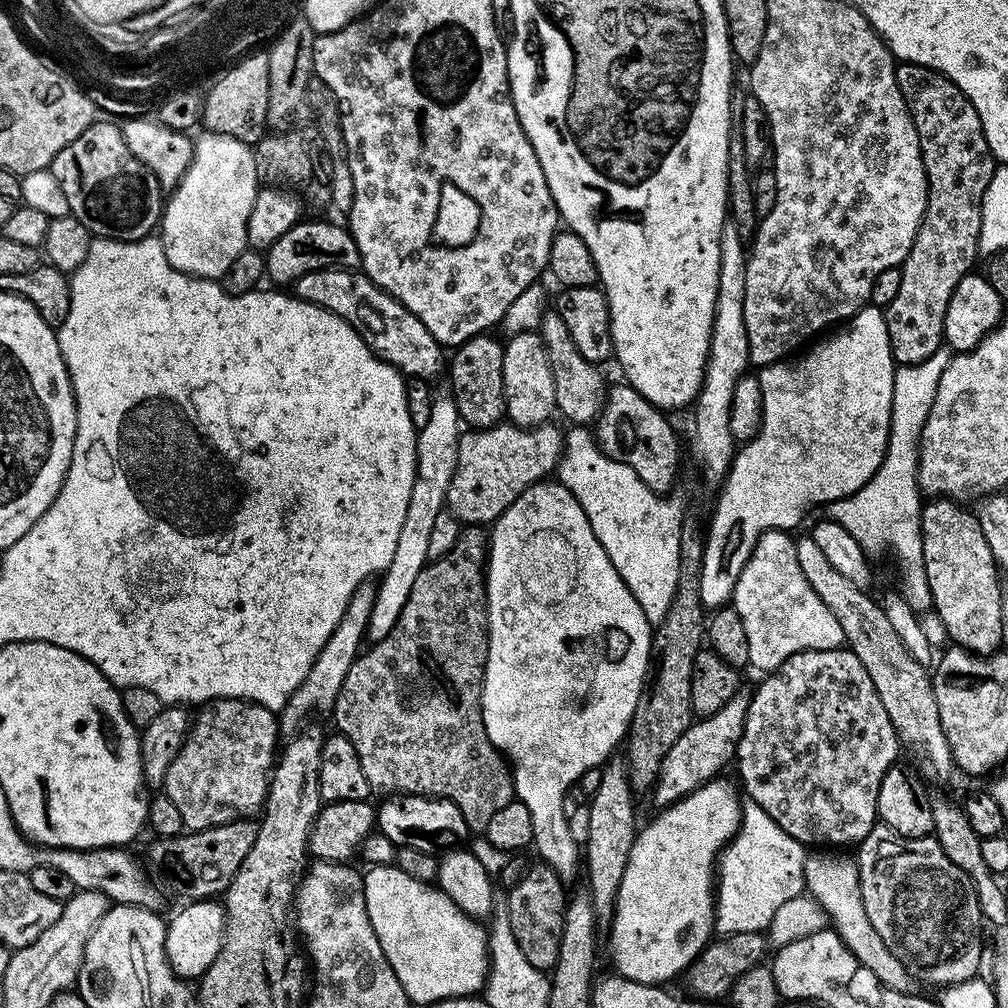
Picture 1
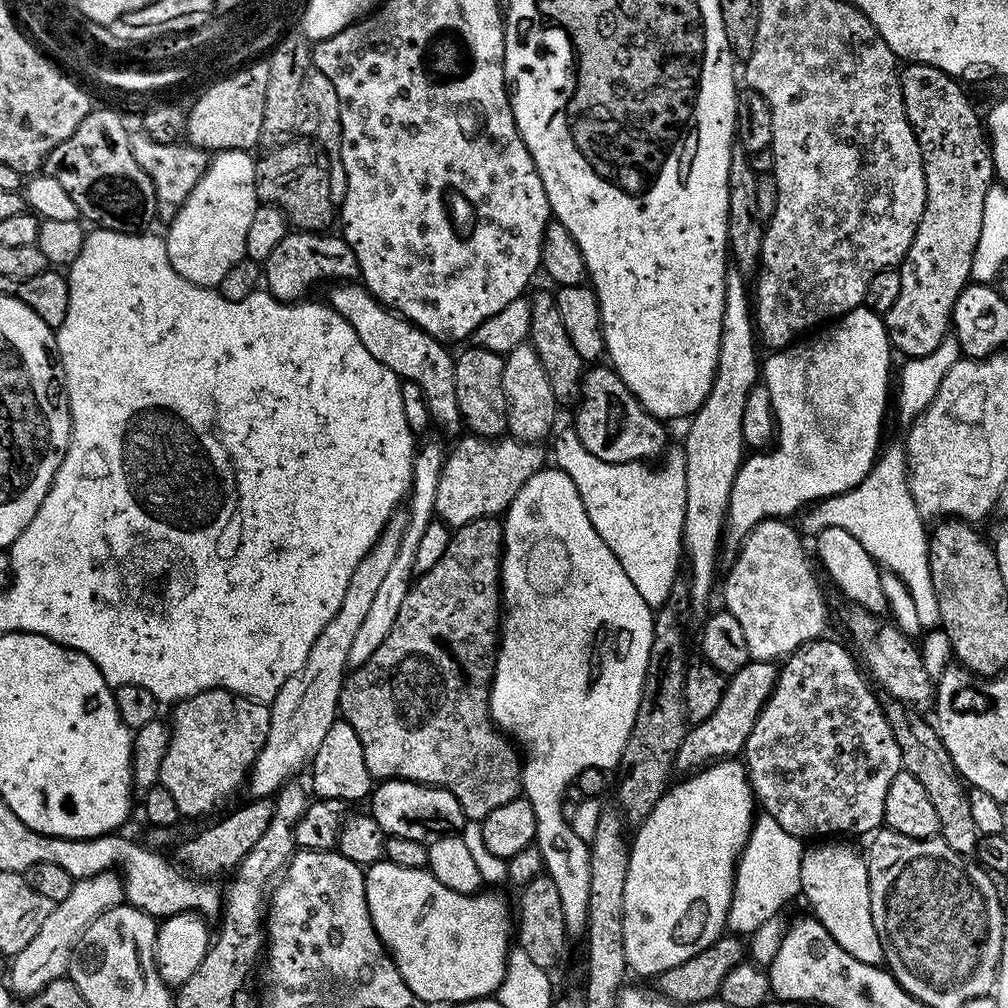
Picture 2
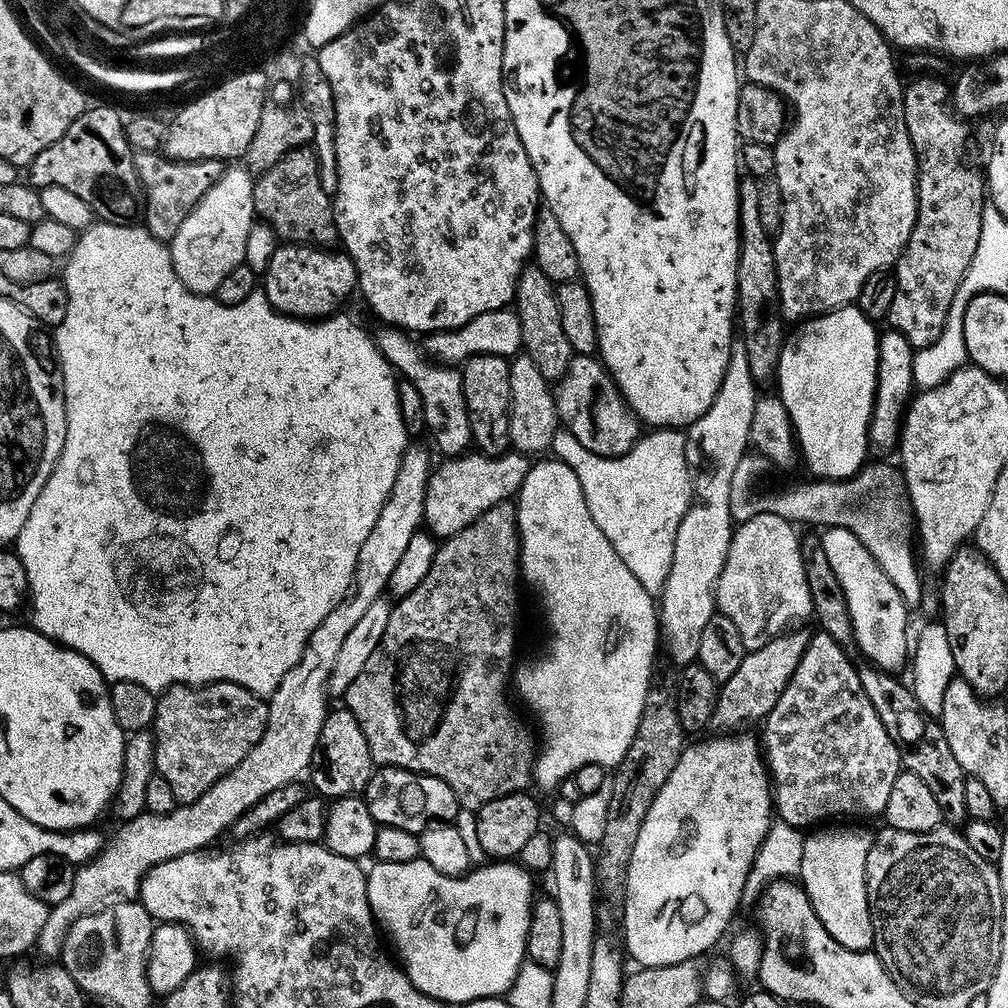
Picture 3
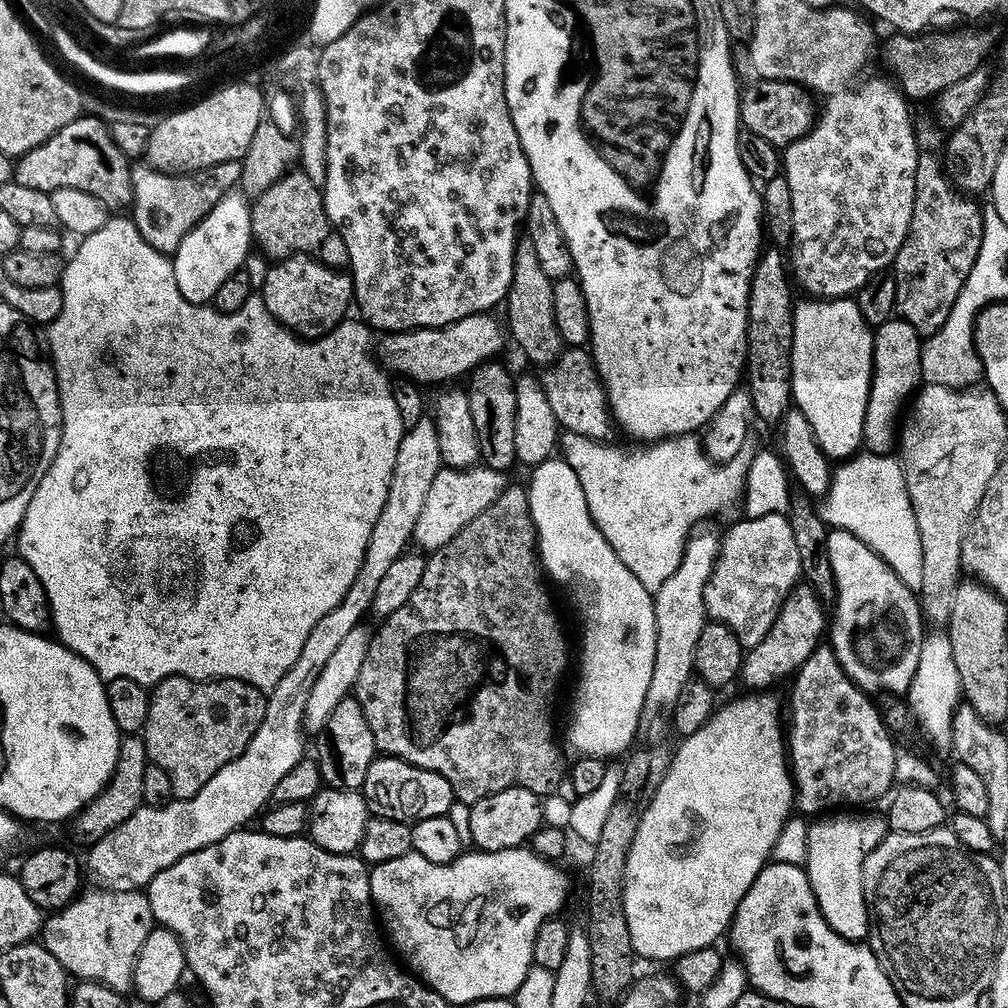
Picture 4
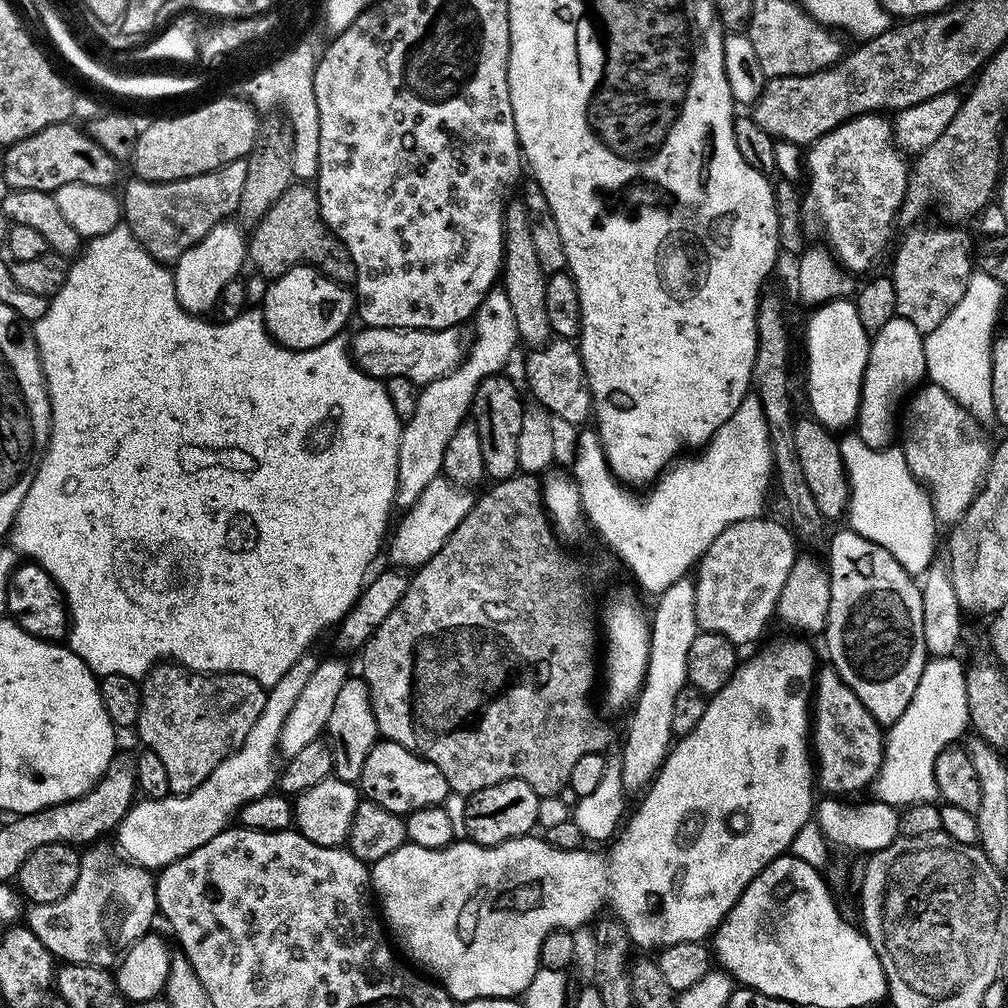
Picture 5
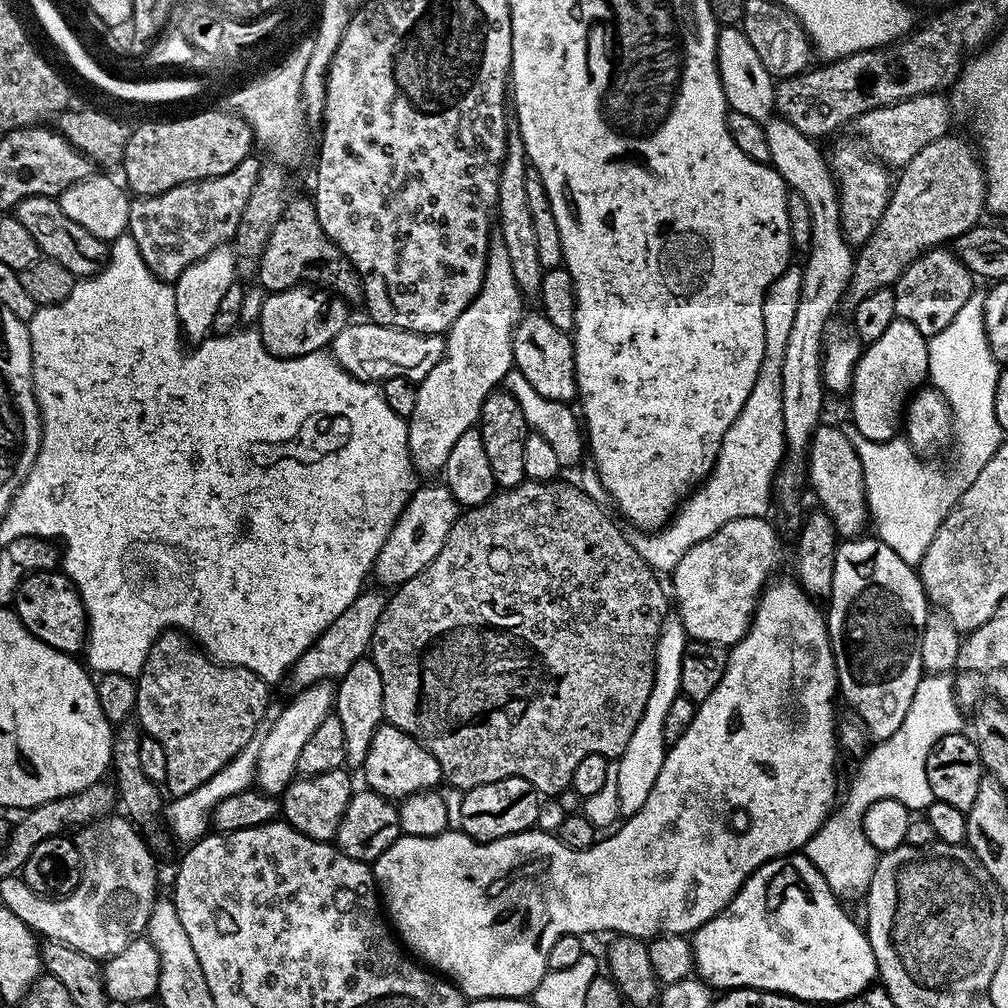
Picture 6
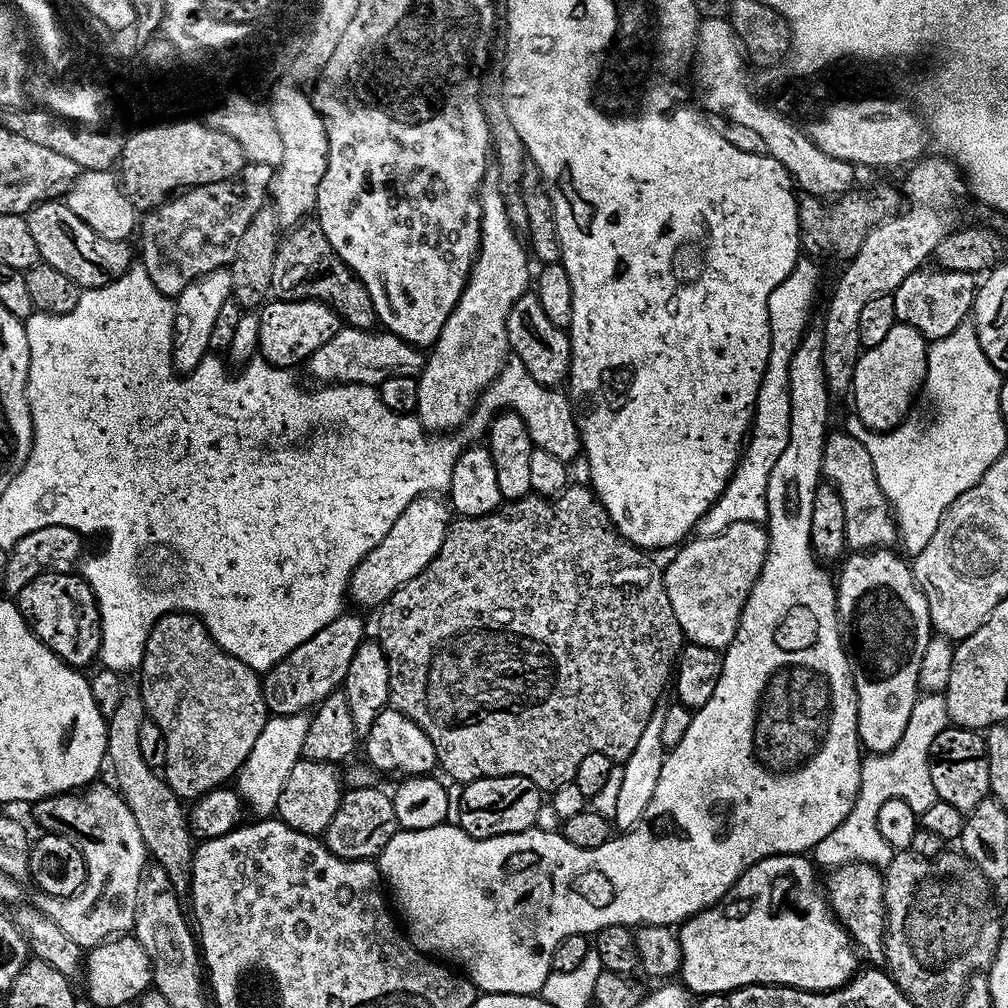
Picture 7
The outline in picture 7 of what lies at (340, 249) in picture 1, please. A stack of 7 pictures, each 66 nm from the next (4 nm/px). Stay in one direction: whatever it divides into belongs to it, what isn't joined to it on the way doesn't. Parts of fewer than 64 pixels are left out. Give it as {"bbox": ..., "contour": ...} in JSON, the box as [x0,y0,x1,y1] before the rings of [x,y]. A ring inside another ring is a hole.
{"bbox":[256,299,342,369],"contour":[[[269,299],[267,303],[259,309],[260,321],[256,324],[256,340],[260,343],[259,355],[267,364],[272,364],[275,368],[295,369],[296,364],[303,365],[322,342],[330,342],[334,334],[342,327],[342,321],[331,304],[324,304],[321,300],[278,300]]]}

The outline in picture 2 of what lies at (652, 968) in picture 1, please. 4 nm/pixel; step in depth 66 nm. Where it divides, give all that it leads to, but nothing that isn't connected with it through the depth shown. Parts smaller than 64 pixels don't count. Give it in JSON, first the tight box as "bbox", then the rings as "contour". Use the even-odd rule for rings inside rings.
{"bbox":[624,759,758,977],"contour":[[[719,759],[680,779],[684,780],[677,779],[664,793],[658,806],[654,806],[654,810],[650,810],[647,818],[635,829],[636,836],[634,832],[634,839],[631,841],[628,853],[628,873],[624,887],[624,950],[629,969],[640,976],[659,977],[660,973],[670,970],[670,966],[678,966],[678,962],[686,962],[694,958],[694,954],[706,950],[706,946],[720,939],[728,922],[728,907],[732,904],[732,882],[736,879],[736,863],[739,862],[748,836],[752,832],[754,813],[758,808],[752,794],[752,784],[748,781],[748,769],[739,759]]]}

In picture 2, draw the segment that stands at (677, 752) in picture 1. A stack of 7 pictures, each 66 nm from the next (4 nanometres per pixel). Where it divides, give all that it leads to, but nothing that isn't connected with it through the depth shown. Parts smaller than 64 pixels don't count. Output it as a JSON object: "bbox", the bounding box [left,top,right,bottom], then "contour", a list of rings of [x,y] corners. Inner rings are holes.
{"bbox":[675,660,779,774],"contour":[[[750,660],[746,666],[729,677],[718,708],[710,714],[706,722],[689,727],[683,736],[682,745],[676,755],[675,769],[686,774],[719,759],[739,755],[743,751],[746,738],[750,736],[754,722],[757,721],[757,714],[772,693],[778,672],[779,669],[773,661]]]}

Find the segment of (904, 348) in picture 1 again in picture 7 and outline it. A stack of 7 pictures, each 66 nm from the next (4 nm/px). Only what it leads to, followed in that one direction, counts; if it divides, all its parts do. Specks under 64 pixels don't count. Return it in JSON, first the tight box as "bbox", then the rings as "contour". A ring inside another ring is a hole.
{"bbox":[892,270,978,342],"contour":[[[943,270],[912,272],[892,292],[894,314],[897,321],[912,326],[928,342],[944,339],[962,326],[973,311],[978,280],[971,272],[946,272]]]}

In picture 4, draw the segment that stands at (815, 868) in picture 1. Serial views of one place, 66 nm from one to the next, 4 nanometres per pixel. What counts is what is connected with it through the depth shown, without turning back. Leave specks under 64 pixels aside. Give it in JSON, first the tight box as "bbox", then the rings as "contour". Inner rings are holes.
{"bbox":[804,813,888,942],"contour":[[[850,813],[826,814],[808,824],[804,869],[827,924],[847,940],[860,942],[867,937],[871,928],[861,868],[870,850],[874,850],[878,842],[887,835],[888,827],[883,815]]]}

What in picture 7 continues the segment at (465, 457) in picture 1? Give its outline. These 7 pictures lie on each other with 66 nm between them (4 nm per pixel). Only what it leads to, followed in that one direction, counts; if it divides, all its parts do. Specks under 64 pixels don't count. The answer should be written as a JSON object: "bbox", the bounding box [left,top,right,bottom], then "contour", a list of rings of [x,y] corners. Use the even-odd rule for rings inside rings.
{"bbox":[348,495,449,609],"contour":[[[439,495],[414,498],[414,502],[410,502],[410,506],[402,510],[402,514],[398,514],[398,522],[390,526],[386,538],[382,538],[382,542],[378,542],[378,546],[374,546],[374,550],[370,550],[370,554],[366,554],[362,562],[358,562],[348,583],[351,603],[353,600],[364,608],[379,609],[390,598],[390,594],[394,594],[394,590],[406,586],[406,582],[410,582],[414,574],[422,574],[422,570],[430,566],[434,554],[442,550],[449,523],[449,505]]]}

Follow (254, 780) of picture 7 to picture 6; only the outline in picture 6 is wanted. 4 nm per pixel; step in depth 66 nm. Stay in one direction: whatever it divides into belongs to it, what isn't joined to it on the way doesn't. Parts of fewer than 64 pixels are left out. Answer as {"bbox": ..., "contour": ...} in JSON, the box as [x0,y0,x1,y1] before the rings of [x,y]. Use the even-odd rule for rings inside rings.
{"bbox":[255,683,334,797],"contour":[[[331,683],[310,685],[308,688],[299,689],[297,695],[276,716],[272,725],[267,725],[266,731],[259,737],[260,749],[256,755],[255,787],[269,796],[279,797],[284,789],[292,783],[297,775],[298,754],[302,754],[302,746],[314,730],[322,724],[324,719],[334,708],[334,688]],[[265,735],[265,736],[264,736]],[[264,736],[264,737],[263,737]]]}

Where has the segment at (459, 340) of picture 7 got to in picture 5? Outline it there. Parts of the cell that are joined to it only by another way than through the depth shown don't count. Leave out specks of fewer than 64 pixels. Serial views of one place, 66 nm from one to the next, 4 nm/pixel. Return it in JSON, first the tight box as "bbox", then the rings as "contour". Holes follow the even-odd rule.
{"bbox":[395,286,520,510],"contour":[[[497,286],[486,294],[486,298],[478,306],[476,315],[470,321],[470,327],[476,337],[471,337],[466,348],[466,355],[460,367],[454,369],[450,374],[438,378],[434,382],[423,385],[419,389],[417,405],[414,416],[402,424],[400,430],[400,441],[398,442],[398,486],[396,487],[395,507],[400,510],[407,510],[414,502],[418,502],[418,494],[434,482],[434,478],[441,475],[444,470],[444,455],[450,438],[454,436],[460,424],[469,419],[472,411],[472,399],[478,390],[478,386],[486,378],[503,373],[512,356],[516,344],[520,340],[518,326],[514,322],[514,310],[510,310],[510,298],[504,293],[503,287]]]}

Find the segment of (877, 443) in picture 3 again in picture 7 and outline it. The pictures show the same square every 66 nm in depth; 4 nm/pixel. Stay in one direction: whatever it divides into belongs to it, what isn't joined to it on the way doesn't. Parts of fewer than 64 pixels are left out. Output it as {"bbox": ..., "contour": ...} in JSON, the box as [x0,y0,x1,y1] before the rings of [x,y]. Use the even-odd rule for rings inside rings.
{"bbox":[850,322,928,432],"contour":[[[897,322],[877,346],[861,353],[856,360],[850,394],[854,396],[853,411],[867,429],[889,432],[905,421],[912,396],[925,383],[927,347],[928,342],[918,330]]]}

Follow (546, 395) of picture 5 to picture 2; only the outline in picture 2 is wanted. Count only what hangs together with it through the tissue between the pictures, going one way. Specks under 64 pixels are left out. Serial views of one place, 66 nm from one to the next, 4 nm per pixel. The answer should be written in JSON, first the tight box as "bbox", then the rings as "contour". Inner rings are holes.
{"bbox":[574,366,669,462],"contour":[[[592,366],[585,371],[574,411],[574,427],[582,446],[586,446],[594,458],[602,458],[602,462],[648,462],[651,461],[648,460],[651,456],[659,457],[669,443],[668,436],[664,433],[665,425],[641,406],[626,382],[622,382],[622,378],[610,366]]]}

